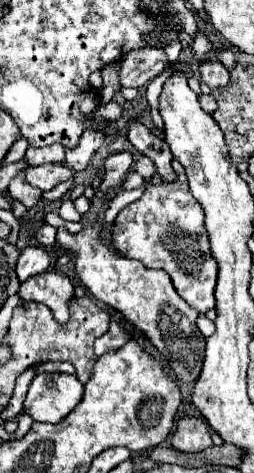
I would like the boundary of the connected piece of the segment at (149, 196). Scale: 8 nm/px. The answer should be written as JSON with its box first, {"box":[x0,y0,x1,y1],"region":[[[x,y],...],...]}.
{"box":[112,159,216,313],"region":[[[178,159],[172,161],[172,167],[178,173],[176,183],[148,187],[138,201],[118,213],[112,229],[112,245],[120,255],[138,259],[148,269],[164,269],[178,295],[198,309],[198,313],[206,313],[214,309],[216,259],[212,259],[208,231],[204,231],[204,211],[188,191],[184,167]]]}

